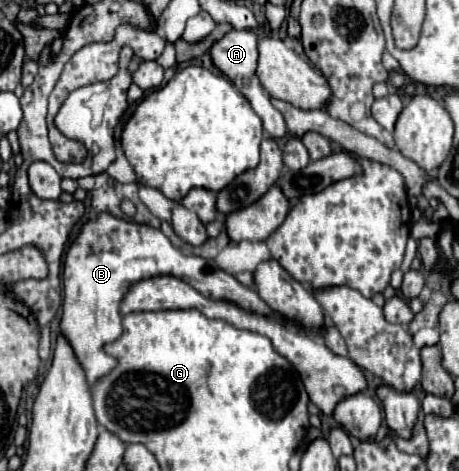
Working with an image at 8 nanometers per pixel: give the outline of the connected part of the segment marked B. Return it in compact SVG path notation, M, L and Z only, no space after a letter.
M103 212L95 220L87 220L81 226L81 232L69 246L63 264L61 332L73 346L77 360L83 364L89 384L93 384L117 366L117 360L103 352L103 344L115 342L121 336L119 306L129 286L139 280L163 274L181 278L207 298L229 300L245 310L259 314L273 314L253 288L243 286L235 280L235 276L215 268L215 264L207 258L183 256L161 230L131 220L115 218Z

